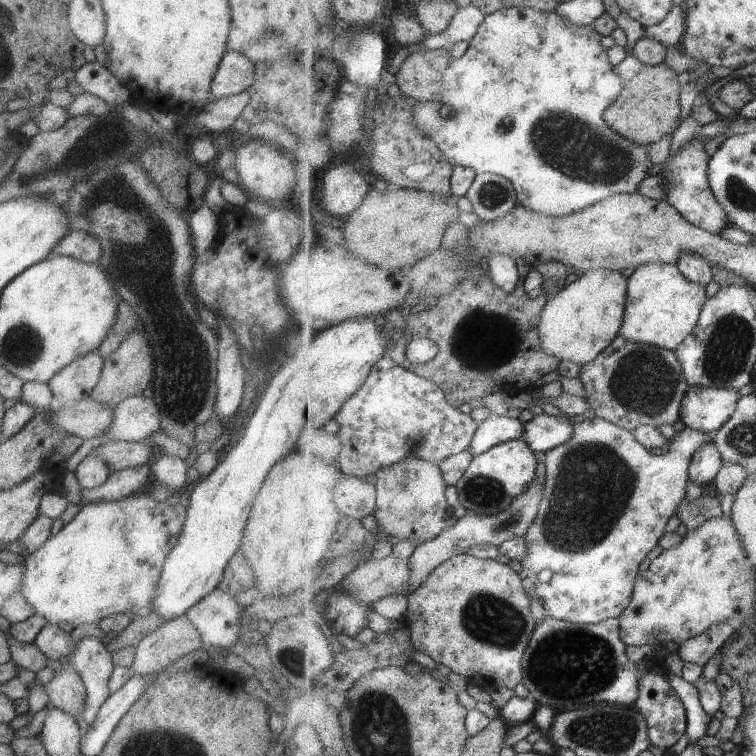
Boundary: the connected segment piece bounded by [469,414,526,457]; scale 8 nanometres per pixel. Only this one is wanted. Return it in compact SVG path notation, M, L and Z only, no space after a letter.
M492 414L480 425L469 450L475 457L482 456L499 444L522 439L526 432L525 428L525 422L508 414L506 416Z

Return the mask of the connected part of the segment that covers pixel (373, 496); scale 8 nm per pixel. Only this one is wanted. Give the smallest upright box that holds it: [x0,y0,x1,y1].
[334,477,379,519]

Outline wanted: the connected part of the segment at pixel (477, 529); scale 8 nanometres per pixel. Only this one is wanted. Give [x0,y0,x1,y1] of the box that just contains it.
[407,484,545,596]

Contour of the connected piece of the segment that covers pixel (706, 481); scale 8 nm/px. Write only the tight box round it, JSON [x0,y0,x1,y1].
[690,442,725,489]

